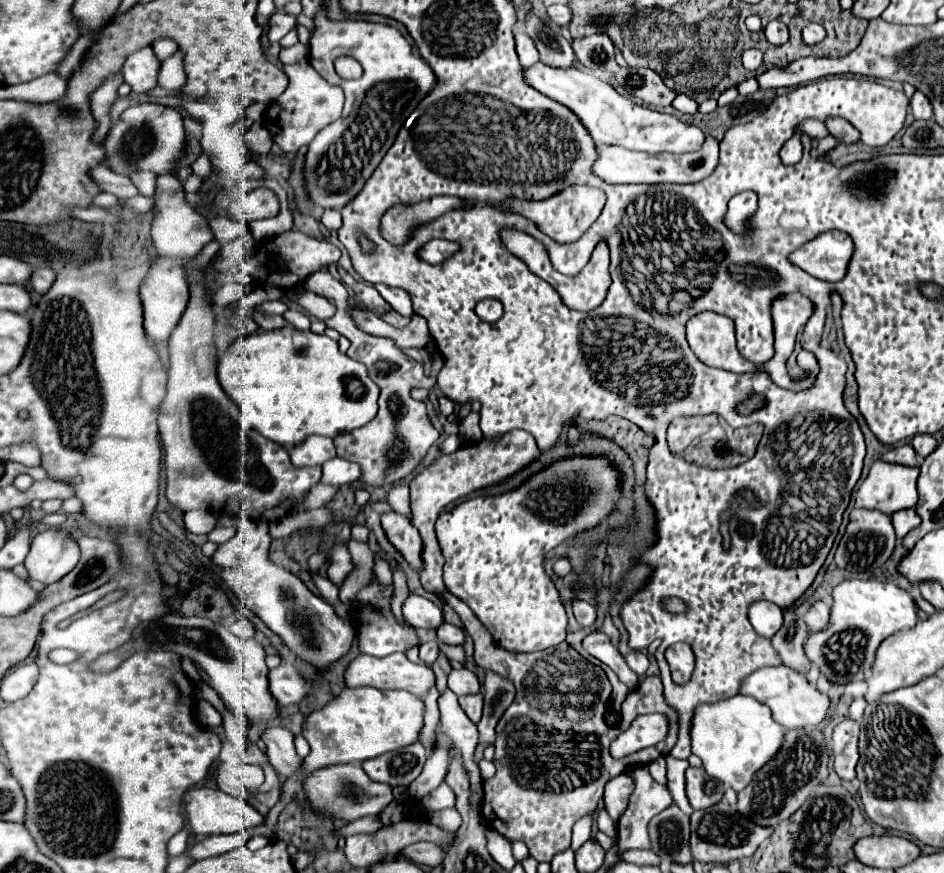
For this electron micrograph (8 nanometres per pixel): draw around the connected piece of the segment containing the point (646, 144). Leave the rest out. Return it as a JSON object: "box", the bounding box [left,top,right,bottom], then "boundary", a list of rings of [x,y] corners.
{"box":[526,63,704,153],"boundary":[[[536,63],[534,67],[526,69],[526,81],[540,93],[572,109],[572,113],[576,113],[580,123],[588,129],[590,137],[600,145],[624,145],[626,149],[646,153],[688,153],[700,149],[704,143],[704,133],[696,125],[688,125],[674,115],[640,107],[628,97],[620,95],[612,85],[580,69],[554,69],[544,63]]]}

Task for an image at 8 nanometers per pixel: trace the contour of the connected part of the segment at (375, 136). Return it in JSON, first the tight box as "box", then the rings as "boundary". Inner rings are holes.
{"box":[304,11,436,209],"boundary":[[[320,11],[314,23],[316,33],[310,39],[310,65],[330,85],[342,87],[346,103],[340,119],[324,127],[308,145],[304,157],[304,183],[310,203],[322,209],[342,209],[342,205],[348,205],[366,185],[392,147],[398,129],[432,89],[436,77],[428,63],[420,55],[414,55],[410,43],[394,27],[362,19],[334,21],[326,11]],[[342,55],[354,57],[362,65],[364,73],[360,79],[342,79],[336,73],[334,61]]]}

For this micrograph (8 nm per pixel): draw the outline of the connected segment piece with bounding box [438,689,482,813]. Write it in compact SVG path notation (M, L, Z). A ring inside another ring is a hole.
M444 689L438 697L440 707L440 731L450 737L450 741L460 749L464 757L464 769L468 769L470 785L472 785L472 809L480 813L482 805L482 777L480 769L474 763L474 749L478 743L478 731L476 725L466 717L466 713L458 705L456 693L450 689Z

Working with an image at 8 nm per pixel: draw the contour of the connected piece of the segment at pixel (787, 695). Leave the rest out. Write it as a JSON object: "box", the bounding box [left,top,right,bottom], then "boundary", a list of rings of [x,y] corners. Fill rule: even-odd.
{"box":[740,665,830,729],"boundary":[[[780,665],[780,667],[762,667],[754,673],[750,673],[744,683],[740,685],[742,695],[750,695],[756,701],[770,707],[772,717],[776,723],[780,723],[784,729],[798,729],[808,725],[818,725],[830,707],[828,695],[820,693],[814,685],[810,685],[800,673],[794,673],[792,669]]]}

